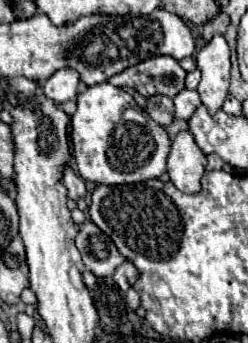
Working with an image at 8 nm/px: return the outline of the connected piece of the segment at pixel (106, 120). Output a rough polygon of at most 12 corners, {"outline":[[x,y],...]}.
{"outline":[[92,85],[70,117],[84,181],[166,171],[170,139],[126,89]]}

